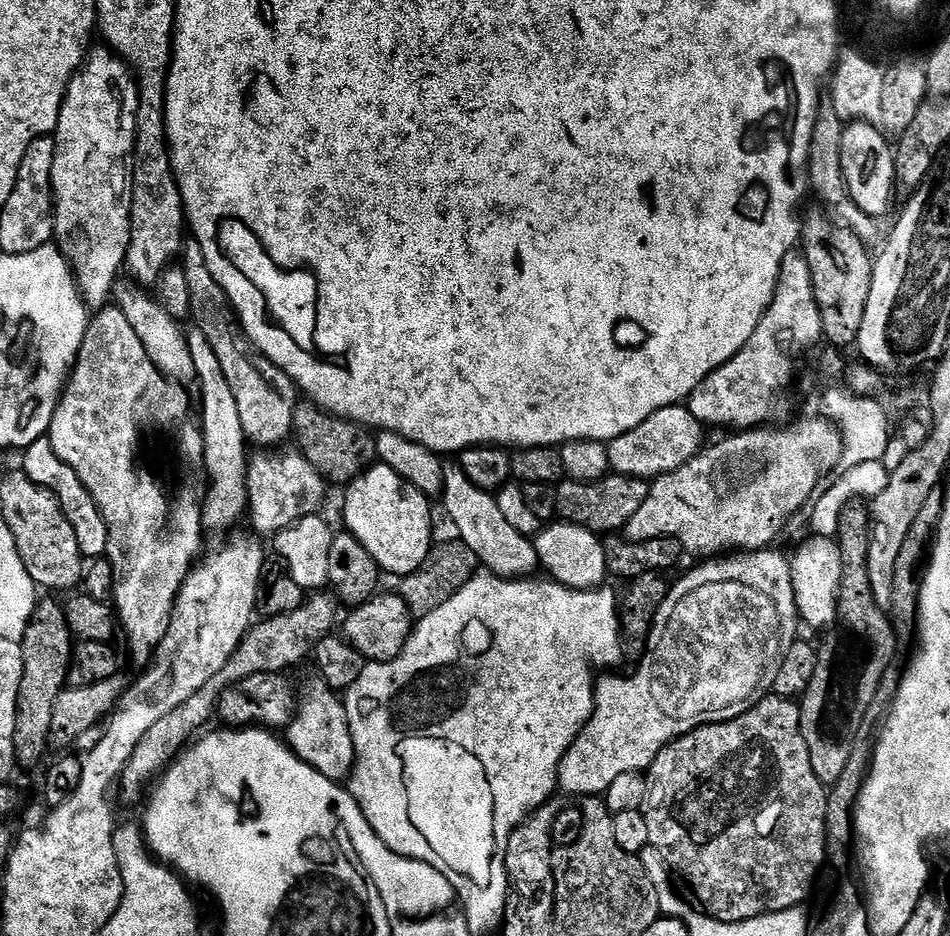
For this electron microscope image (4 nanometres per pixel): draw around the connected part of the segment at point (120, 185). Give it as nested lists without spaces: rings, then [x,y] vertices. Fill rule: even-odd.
[[[99,46],[87,53],[86,59],[80,65],[64,95],[64,101],[60,107],[58,126],[54,133],[56,149],[54,150],[54,170],[52,171],[52,187],[50,189],[54,201],[54,243],[60,249],[60,253],[68,259],[68,265],[72,267],[72,273],[76,276],[76,283],[80,285],[80,294],[84,297],[89,309],[99,310],[113,299],[119,274],[125,267],[128,259],[128,247],[132,241],[132,190],[130,187],[130,165],[136,151],[136,115],[140,109],[140,90],[129,65],[121,60],[111,48]]]

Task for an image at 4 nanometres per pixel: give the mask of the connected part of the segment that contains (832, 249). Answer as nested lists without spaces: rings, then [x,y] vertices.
[[[823,211],[820,212],[812,212],[803,217],[802,251],[812,267],[816,301],[824,327],[823,339],[833,340],[838,347],[844,348],[847,344],[855,345],[858,330],[862,326],[862,314],[866,314],[874,256],[864,249],[867,247],[847,228],[833,222]]]

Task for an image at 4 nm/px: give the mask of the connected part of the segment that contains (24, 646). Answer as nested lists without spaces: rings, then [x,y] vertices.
[[[41,599],[39,603],[37,603],[36,609],[34,610],[34,614],[32,615],[31,622],[26,626],[26,634],[24,635],[24,639],[19,641],[21,650],[22,650],[22,678],[21,684],[18,686],[18,694],[17,694],[17,710],[16,710],[16,725],[13,730],[13,738],[12,745],[14,746],[14,750],[16,751],[16,763],[22,769],[24,768],[34,768],[36,767],[40,759],[44,756],[44,751],[49,751],[50,745],[48,742],[48,730],[50,728],[50,714],[52,714],[54,707],[54,700],[58,698],[61,689],[65,687],[65,684],[68,681],[68,665],[72,663],[72,649],[74,647],[74,637],[71,632],[68,630],[68,613],[66,611],[65,605],[63,603],[59,604],[56,600],[44,600]]]

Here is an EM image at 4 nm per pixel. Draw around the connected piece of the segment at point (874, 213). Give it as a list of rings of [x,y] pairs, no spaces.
[[[852,122],[842,134],[842,174],[848,193],[867,216],[881,218],[892,204],[896,186],[896,158],[889,137],[875,123]]]

